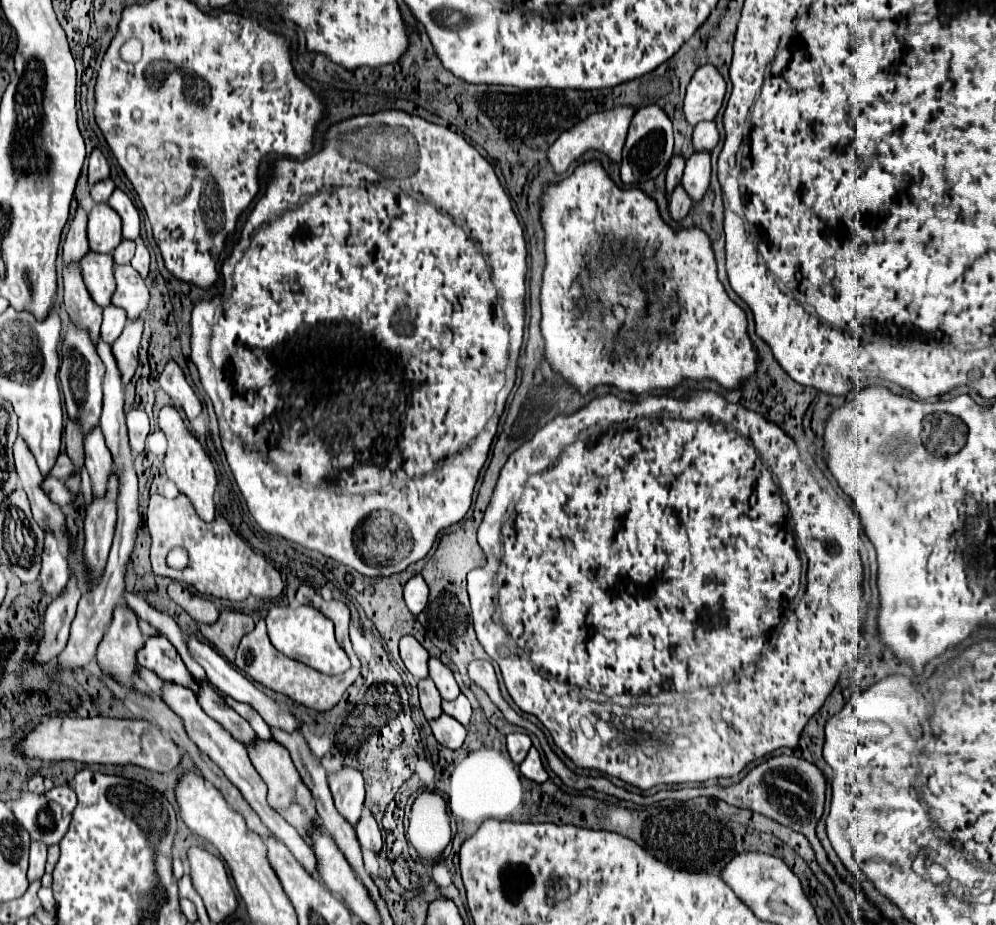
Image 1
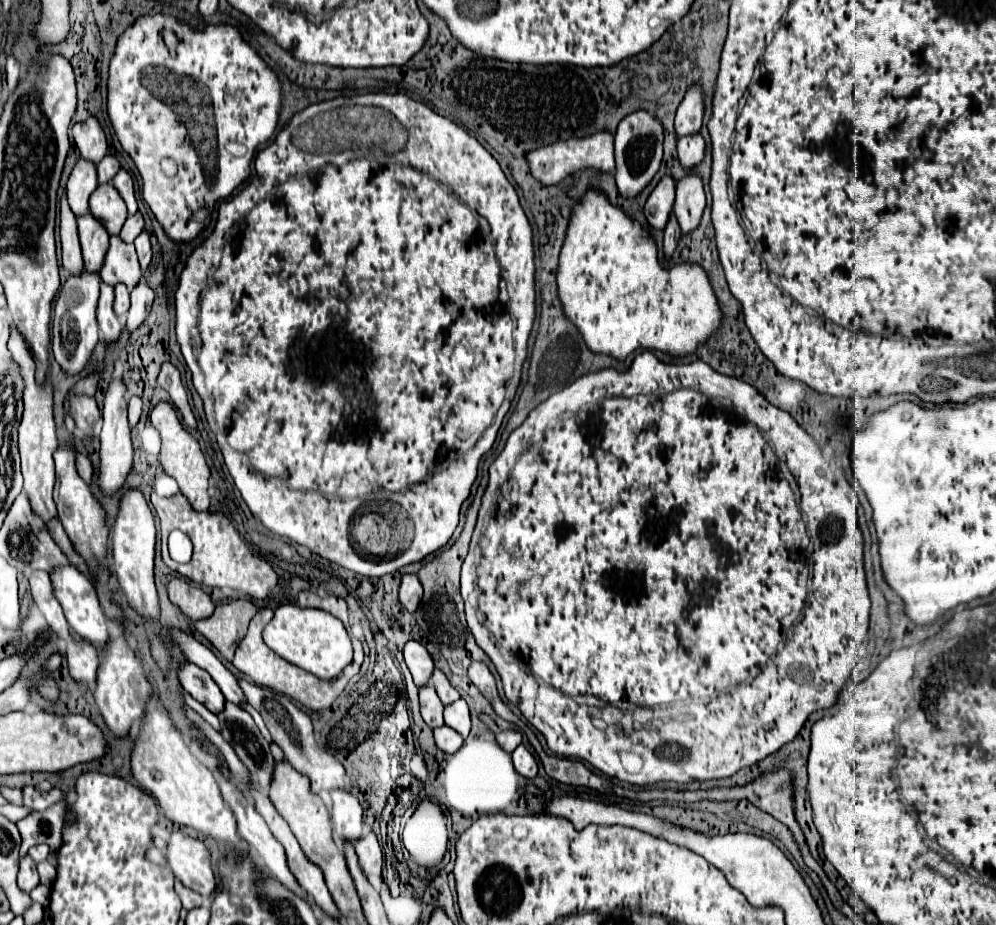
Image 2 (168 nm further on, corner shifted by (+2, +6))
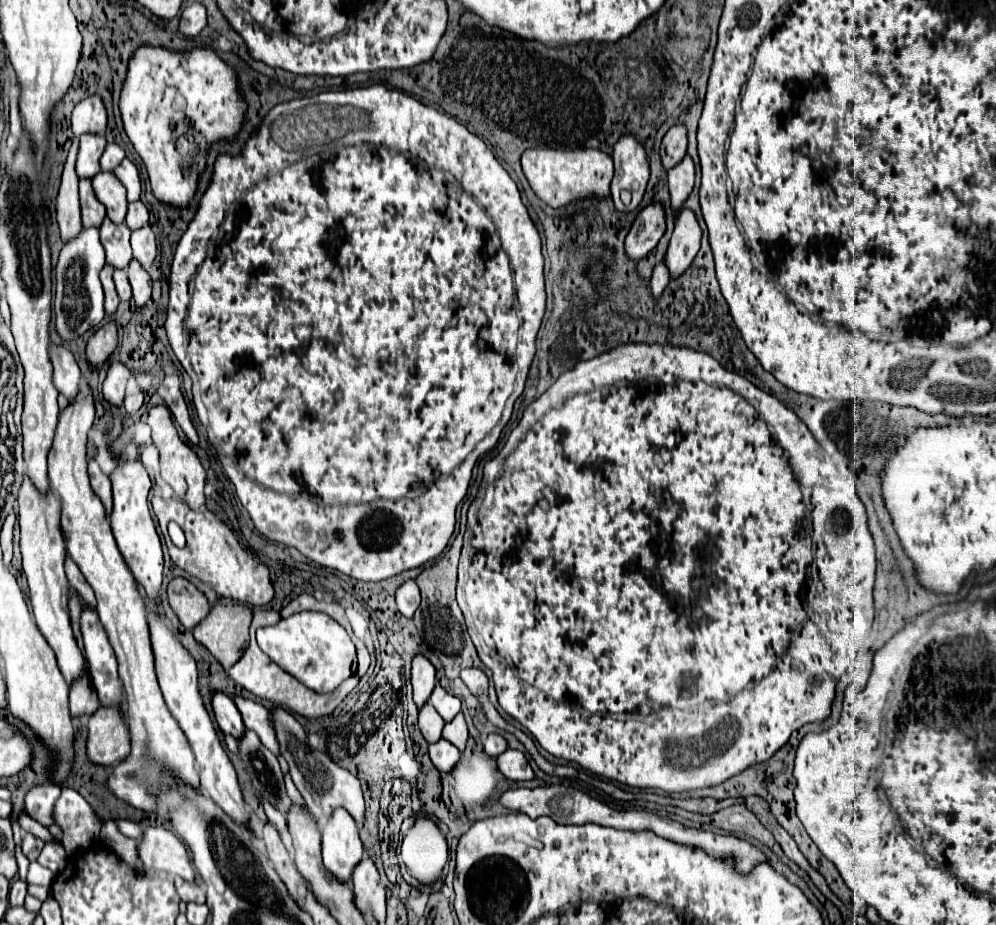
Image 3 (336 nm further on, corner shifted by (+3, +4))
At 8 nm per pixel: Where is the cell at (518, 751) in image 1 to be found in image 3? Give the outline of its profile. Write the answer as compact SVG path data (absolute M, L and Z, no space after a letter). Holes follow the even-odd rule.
M489 734L483 742L483 748L485 748L487 756L497 758L499 754L503 754L503 750L507 750L507 742L499 734Z

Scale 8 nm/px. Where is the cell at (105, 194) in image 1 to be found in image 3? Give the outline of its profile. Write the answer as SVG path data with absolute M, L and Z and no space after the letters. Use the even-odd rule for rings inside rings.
M107 144L103 156L101 156L101 170L115 170L115 166L119 166L119 162L125 158L125 150L119 144Z

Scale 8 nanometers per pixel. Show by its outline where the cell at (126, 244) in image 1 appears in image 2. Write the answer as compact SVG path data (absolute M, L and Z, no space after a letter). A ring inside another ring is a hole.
M138 212L136 216L128 216L128 220L126 220L124 226L122 226L120 238L122 238L124 242L134 242L134 238L142 232L142 228L144 228L144 218L142 218L140 212Z

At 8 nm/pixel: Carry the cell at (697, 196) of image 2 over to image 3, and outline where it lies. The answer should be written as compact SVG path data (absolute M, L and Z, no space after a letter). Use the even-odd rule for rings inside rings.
M683 208L675 220L675 230L665 254L665 266L669 268L671 280L679 278L679 274L691 266L695 254L699 252L699 242L701 228L697 224L697 218L689 208Z

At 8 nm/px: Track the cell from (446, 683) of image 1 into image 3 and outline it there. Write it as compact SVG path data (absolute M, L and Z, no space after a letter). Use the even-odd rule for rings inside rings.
M439 684L435 686L435 690L433 690L429 702L435 706L435 710L441 714L441 718L443 718L445 722L451 722L451 720L457 716L457 712L461 710L459 698L455 698L455 696L449 694L449 692L445 692Z

